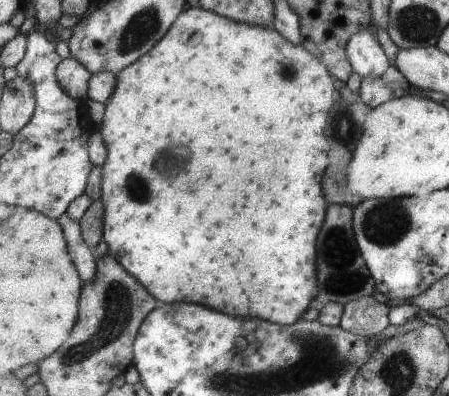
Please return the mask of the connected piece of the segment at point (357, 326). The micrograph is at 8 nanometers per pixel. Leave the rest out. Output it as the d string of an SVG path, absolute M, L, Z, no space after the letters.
M373 296L362 297L345 305L342 327L352 333L378 335L391 324L390 307Z

